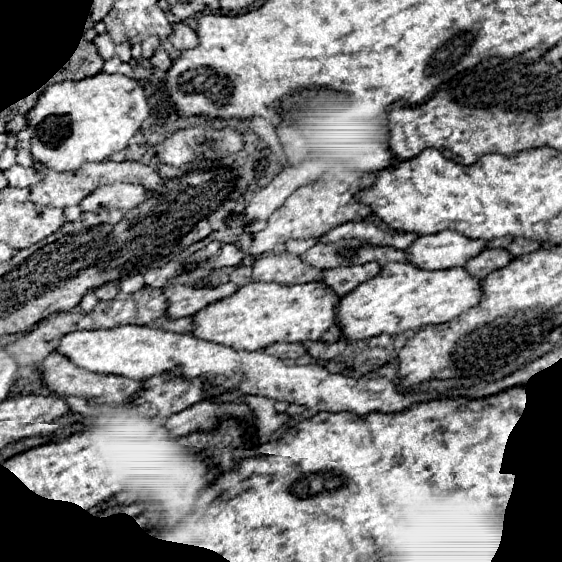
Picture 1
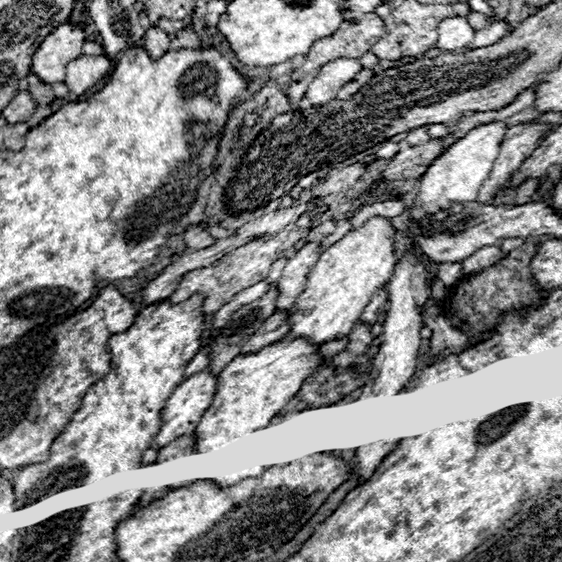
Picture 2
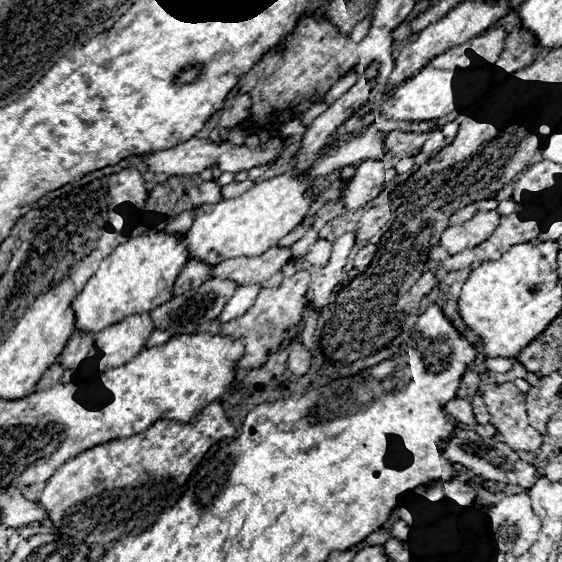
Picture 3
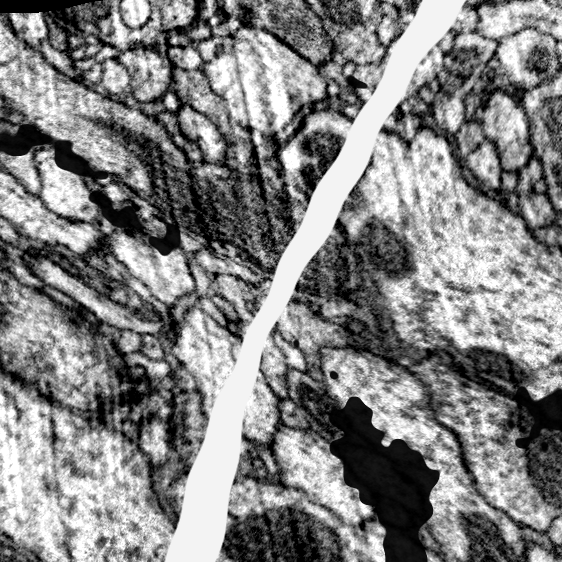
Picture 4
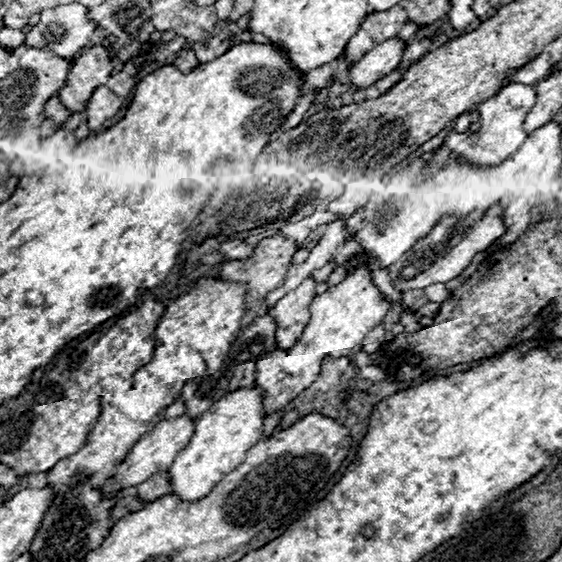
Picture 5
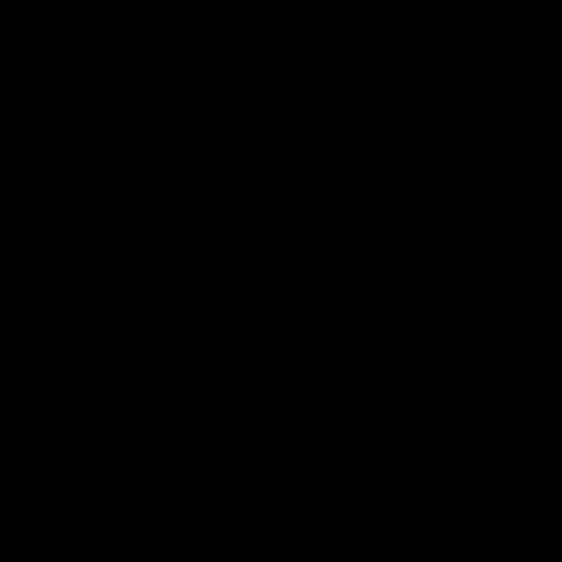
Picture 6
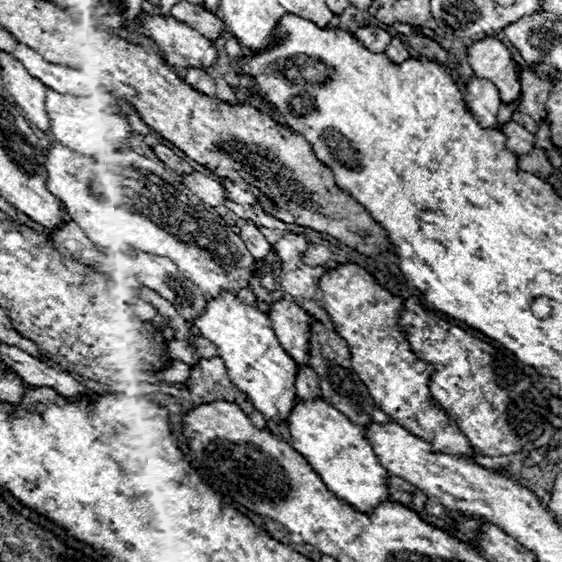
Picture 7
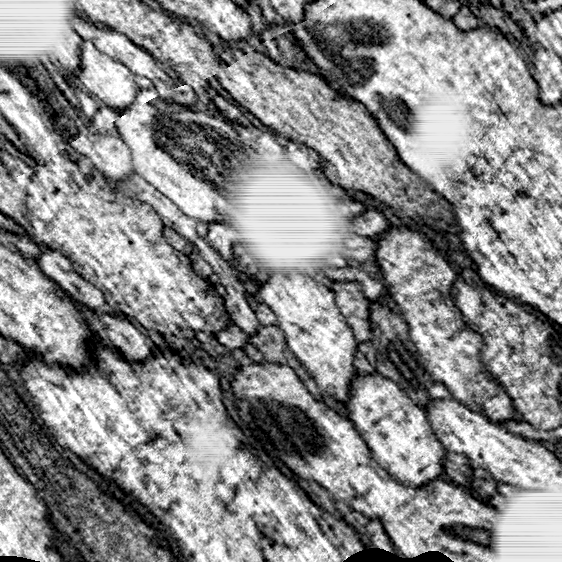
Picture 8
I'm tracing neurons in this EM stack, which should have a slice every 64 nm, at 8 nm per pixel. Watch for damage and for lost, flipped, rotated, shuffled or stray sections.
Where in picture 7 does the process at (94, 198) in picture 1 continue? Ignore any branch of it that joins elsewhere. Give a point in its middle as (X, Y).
(182, 46)

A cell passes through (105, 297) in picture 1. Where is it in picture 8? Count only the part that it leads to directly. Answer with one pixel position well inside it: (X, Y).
(115, 86)

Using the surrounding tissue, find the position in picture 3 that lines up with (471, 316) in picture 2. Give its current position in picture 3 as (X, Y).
(275, 88)

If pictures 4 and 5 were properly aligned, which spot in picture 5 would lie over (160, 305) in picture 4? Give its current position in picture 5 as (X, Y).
(402, 256)

